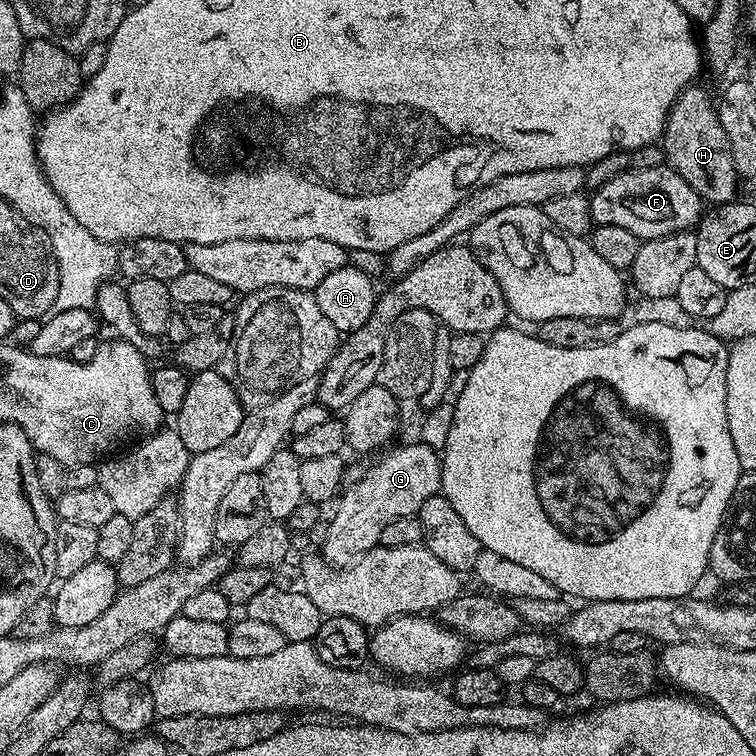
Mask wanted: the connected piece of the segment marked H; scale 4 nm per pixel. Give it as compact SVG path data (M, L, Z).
M689 86L681 90L680 98L675 106L668 111L668 121L664 123L664 135L662 137L662 147L667 167L673 168L690 186L700 195L701 201L712 203L712 206L731 204L737 199L736 187L742 183L741 177L736 171L730 142L726 138L726 130L722 130L722 122L717 105L708 97L708 92L704 88Z

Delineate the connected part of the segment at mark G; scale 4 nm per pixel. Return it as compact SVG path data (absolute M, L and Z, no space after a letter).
M419 442L396 447L385 451L381 460L359 480L349 483L335 501L336 513L327 521L328 533L322 545L322 555L329 564L343 566L365 556L380 544L382 530L394 518L417 515L422 502L440 492L441 453Z

